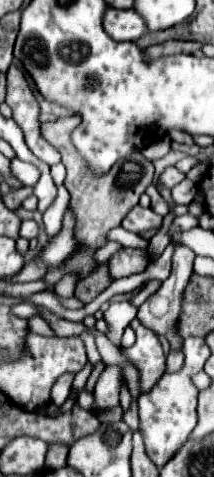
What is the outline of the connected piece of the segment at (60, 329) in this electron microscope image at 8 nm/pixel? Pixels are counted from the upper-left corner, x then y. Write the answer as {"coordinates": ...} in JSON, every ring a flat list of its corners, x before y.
{"coordinates":[[50,312,44,316,44,320,52,326,52,330,58,336,78,336,82,332,88,332,88,328,82,322,68,322,68,320,60,320,56,316,52,316]]}

